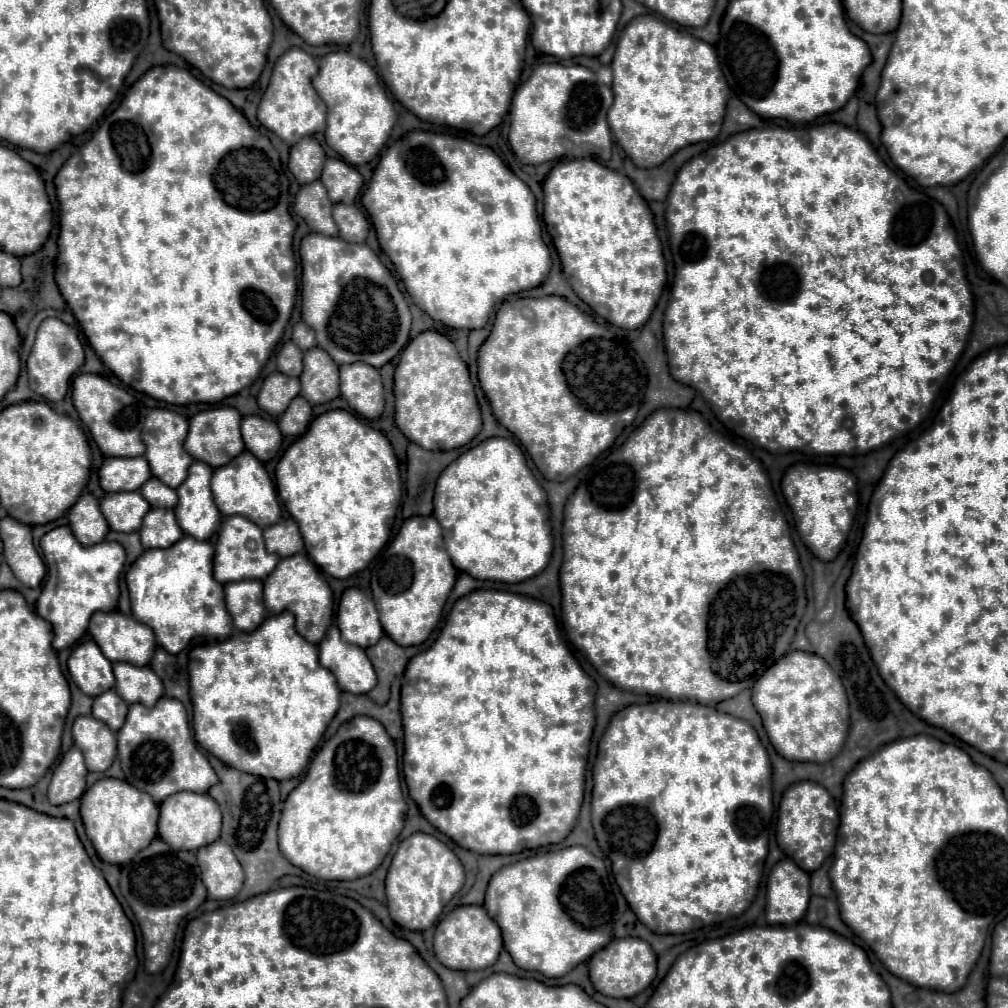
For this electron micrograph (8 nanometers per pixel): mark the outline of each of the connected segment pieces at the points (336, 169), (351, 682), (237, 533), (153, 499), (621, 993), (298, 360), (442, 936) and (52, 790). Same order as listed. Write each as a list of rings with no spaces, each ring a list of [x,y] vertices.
[[[340,158],[326,160],[320,180],[324,182],[332,202],[342,202],[342,204],[354,204],[364,184],[360,172]]]
[[[330,626],[326,638],[318,644],[318,654],[320,664],[336,676],[340,690],[368,694],[376,686],[376,672],[366,652],[342,640],[338,626]]]
[[[232,516],[222,522],[216,540],[216,566],[214,566],[214,574],[218,582],[226,584],[234,580],[264,580],[276,568],[278,560],[280,560],[278,554],[270,554],[266,550],[260,526],[240,516]]]
[[[150,478],[142,488],[140,494],[150,502],[152,508],[174,508],[178,504],[178,494],[174,488],[166,486],[158,478]]]
[[[616,938],[600,954],[594,954],[588,962],[590,980],[594,988],[610,998],[634,998],[644,992],[656,978],[656,954],[642,938]]]
[[[286,342],[276,356],[276,364],[282,374],[300,376],[302,374],[302,350],[294,342]]]
[[[458,906],[442,918],[434,934],[436,958],[452,970],[484,970],[498,960],[502,950],[500,926],[488,916],[482,906]]]
[[[72,746],[56,766],[52,774],[52,782],[48,786],[48,800],[54,806],[72,802],[80,798],[86,790],[86,764],[84,756],[76,746]]]

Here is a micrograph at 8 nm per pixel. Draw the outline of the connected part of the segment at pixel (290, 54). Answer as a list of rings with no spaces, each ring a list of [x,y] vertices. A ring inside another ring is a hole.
[[[290,48],[278,58],[272,70],[270,84],[258,106],[260,124],[290,146],[300,142],[304,136],[326,130],[326,106],[312,88],[312,76],[316,72],[318,62],[310,54],[306,54],[302,48]]]

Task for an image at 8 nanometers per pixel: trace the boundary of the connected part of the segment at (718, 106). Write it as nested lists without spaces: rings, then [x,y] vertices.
[[[636,16],[634,20],[630,20],[618,40],[612,60],[612,72],[614,104],[608,112],[608,124],[618,144],[638,168],[660,166],[680,148],[718,136],[730,90],[726,86],[726,78],[720,70],[718,56],[712,44],[706,44],[692,34],[676,30],[656,16]]]

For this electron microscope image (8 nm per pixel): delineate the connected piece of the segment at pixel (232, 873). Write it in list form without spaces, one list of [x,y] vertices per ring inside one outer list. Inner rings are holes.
[[[216,840],[198,850],[200,870],[204,874],[204,886],[208,890],[208,898],[212,900],[230,900],[234,898],[244,882],[244,872],[232,848]]]

